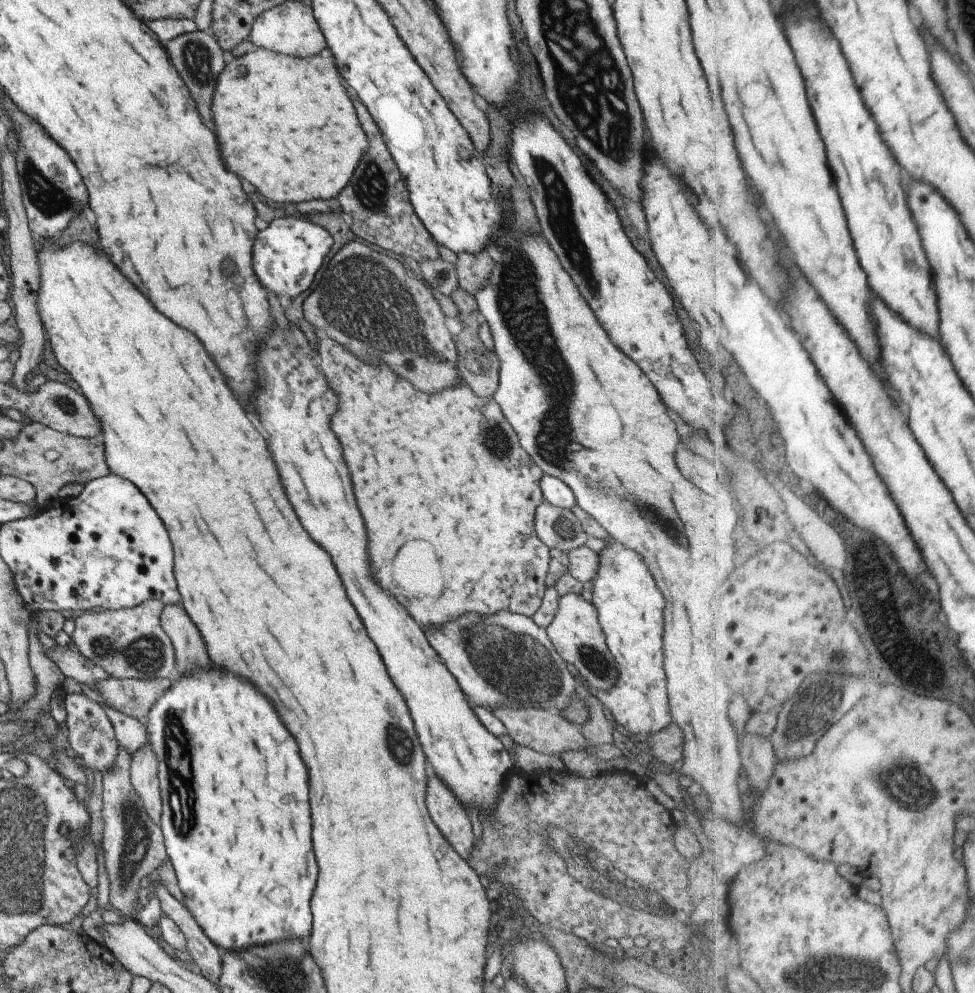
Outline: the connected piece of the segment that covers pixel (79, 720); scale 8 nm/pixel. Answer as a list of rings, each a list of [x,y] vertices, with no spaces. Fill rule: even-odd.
[[[80,693],[66,694],[63,700],[67,717],[65,725],[68,728],[68,740],[71,752],[77,754],[91,769],[106,771],[113,769],[117,757],[119,742],[117,741],[112,723],[104,709],[96,701]]]

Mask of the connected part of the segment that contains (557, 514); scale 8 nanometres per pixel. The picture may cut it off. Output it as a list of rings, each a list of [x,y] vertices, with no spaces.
[[[546,500],[536,508],[535,531],[550,550],[557,548],[564,552],[584,546],[589,538],[580,519],[571,509],[553,505]]]

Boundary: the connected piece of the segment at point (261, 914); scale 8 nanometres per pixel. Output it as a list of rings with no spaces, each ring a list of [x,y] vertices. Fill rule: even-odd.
[[[218,666],[206,671],[197,669],[184,675],[174,674],[173,685],[163,693],[150,709],[146,718],[148,742],[153,746],[159,760],[158,776],[161,788],[162,810],[159,822],[165,849],[175,870],[178,886],[183,894],[183,904],[206,936],[224,951],[244,951],[250,947],[263,947],[290,938],[306,938],[312,930],[310,916],[310,896],[316,888],[318,866],[312,850],[312,824],[310,824],[310,804],[308,804],[308,770],[300,758],[298,746],[290,732],[280,722],[274,706],[246,680],[222,672]]]

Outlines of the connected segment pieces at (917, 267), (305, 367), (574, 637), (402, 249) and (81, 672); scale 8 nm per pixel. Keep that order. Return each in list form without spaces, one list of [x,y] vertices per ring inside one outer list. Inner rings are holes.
[[[796,10],[788,14],[786,28],[788,36],[792,36],[792,46],[796,48],[804,76],[808,76],[812,108],[816,108],[824,140],[828,140],[832,168],[836,168],[840,194],[844,196],[852,234],[856,236],[856,250],[870,274],[874,292],[884,296],[884,300],[888,300],[904,320],[912,320],[920,332],[942,338],[936,278],[922,244],[922,234],[914,222],[908,194],[902,188],[902,166],[882,138],[880,126],[864,102],[840,40],[818,14],[818,10]]]
[[[288,324],[288,330],[282,330],[280,326],[276,326],[276,330],[264,340],[264,346],[260,348],[260,360],[258,360],[260,392],[256,400],[256,410],[258,410],[260,424],[270,434],[268,448],[280,470],[284,490],[296,514],[300,516],[304,530],[312,536],[312,540],[316,540],[332,556],[332,562],[336,564],[336,570],[344,582],[348,598],[352,600],[356,612],[360,614],[372,642],[380,650],[380,656],[388,668],[388,674],[392,676],[392,682],[402,692],[408,704],[408,710],[416,724],[416,732],[418,732],[418,738],[420,738],[420,744],[424,748],[428,762],[434,766],[436,774],[444,780],[444,784],[464,806],[474,804],[478,807],[479,814],[493,811],[506,778],[516,768],[504,744],[480,723],[470,703],[466,701],[458,681],[448,670],[441,656],[431,644],[428,644],[420,626],[412,622],[412,616],[404,612],[404,606],[398,604],[398,600],[390,592],[384,592],[376,584],[376,580],[372,580],[372,566],[368,564],[370,558],[368,558],[366,526],[362,522],[360,510],[354,506],[352,482],[350,482],[348,468],[342,458],[340,442],[330,430],[330,416],[336,412],[336,396],[332,394],[327,380],[315,365],[314,358],[311,358],[311,350],[303,332],[300,332],[300,329],[293,324]]]
[[[568,593],[559,597],[554,620],[546,628],[556,652],[586,678],[594,691],[609,691],[614,686],[618,671],[615,658],[607,647],[604,631],[599,623],[596,605],[586,601],[581,594]]]
[[[354,104],[356,114],[360,118],[360,124],[366,133],[369,147],[362,155],[359,165],[356,167],[349,184],[336,197],[350,218],[352,218],[351,231],[364,242],[376,244],[388,252],[394,252],[398,256],[414,258],[416,262],[432,261],[442,259],[439,251],[439,244],[432,238],[432,235],[426,230],[424,224],[415,213],[411,200],[409,199],[409,190],[396,166],[392,155],[384,138],[374,124],[372,116],[362,104]]]
[[[58,646],[54,651],[45,650],[45,655],[56,663],[65,677],[74,679],[80,685],[96,686],[100,681],[112,677],[106,669],[89,661],[80,651],[71,646],[68,648]]]

